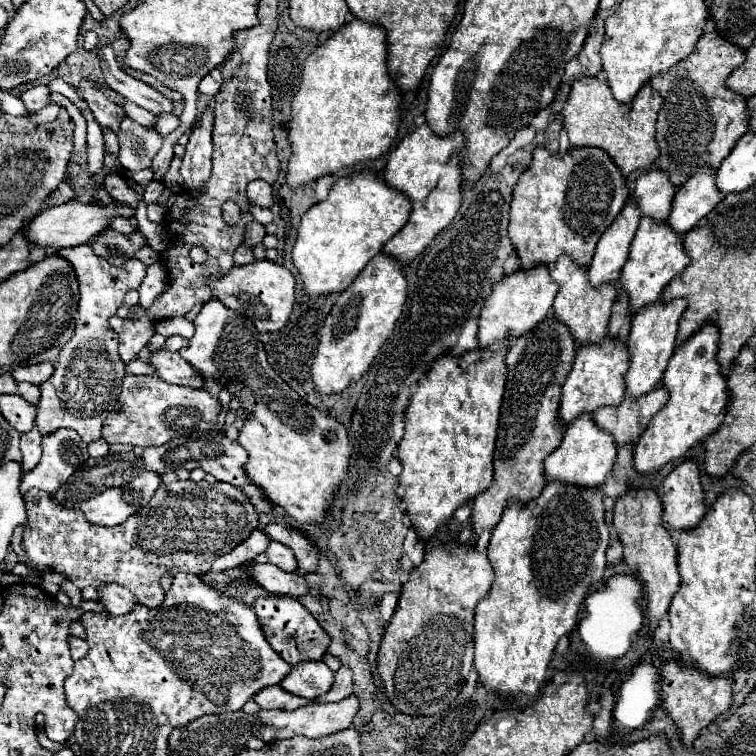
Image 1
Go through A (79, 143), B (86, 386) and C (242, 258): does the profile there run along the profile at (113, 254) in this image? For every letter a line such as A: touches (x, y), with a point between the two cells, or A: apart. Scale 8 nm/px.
A: apart
B: touches (106, 259)
C: apart

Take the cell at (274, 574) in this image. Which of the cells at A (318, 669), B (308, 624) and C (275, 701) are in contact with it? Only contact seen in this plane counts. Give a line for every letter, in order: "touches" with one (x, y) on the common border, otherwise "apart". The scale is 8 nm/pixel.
A: apart
B: touches (285, 595)
C: apart

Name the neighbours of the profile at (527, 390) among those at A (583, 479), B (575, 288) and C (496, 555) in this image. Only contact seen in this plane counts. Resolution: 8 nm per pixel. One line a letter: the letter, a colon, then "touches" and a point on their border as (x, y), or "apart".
A: touches (551, 452)
B: touches (566, 326)
C: touches (520, 502)

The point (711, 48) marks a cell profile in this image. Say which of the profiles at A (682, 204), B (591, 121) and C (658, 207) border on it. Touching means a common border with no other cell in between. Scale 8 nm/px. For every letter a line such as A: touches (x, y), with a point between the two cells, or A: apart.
A: touches (694, 173)
B: touches (656, 120)
C: touches (667, 175)

